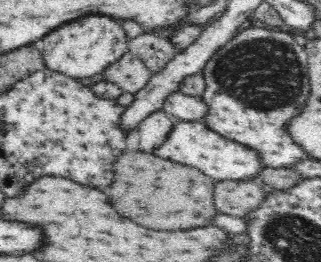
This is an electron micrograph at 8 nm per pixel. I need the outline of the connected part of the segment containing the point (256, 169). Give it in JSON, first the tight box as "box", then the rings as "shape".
{"box":[159,120,267,181],"shape":[[[181,120],[176,122],[173,131],[169,133],[169,137],[165,141],[165,145],[161,145],[161,149],[159,149],[159,157],[175,159],[177,163],[185,163],[185,165],[193,165],[217,181],[257,180],[267,168],[264,161],[261,160],[259,151],[222,136],[200,121],[187,123]]]}

